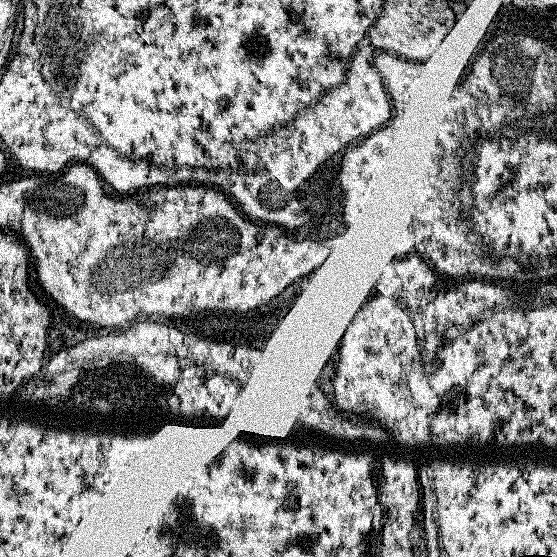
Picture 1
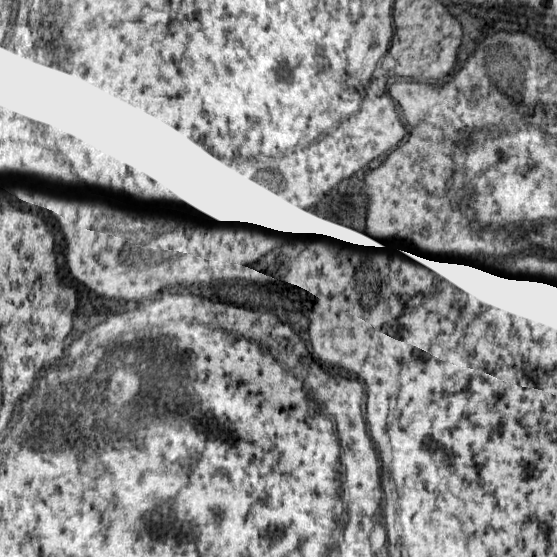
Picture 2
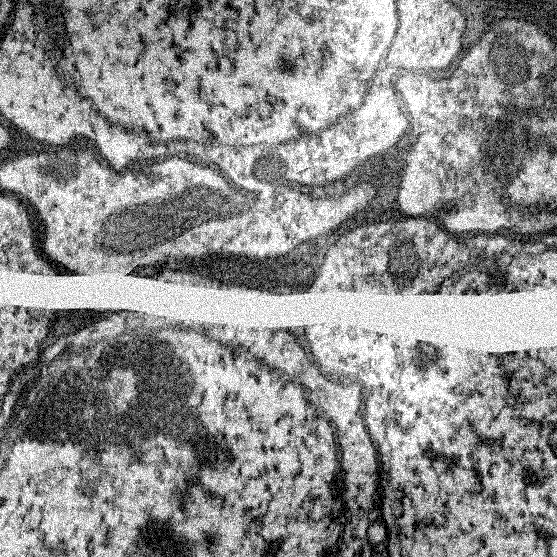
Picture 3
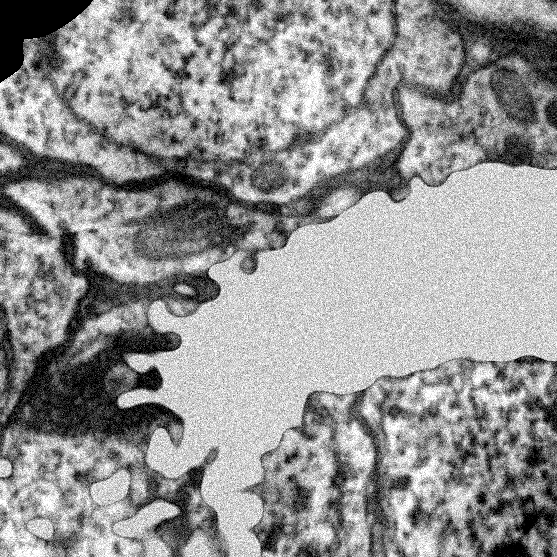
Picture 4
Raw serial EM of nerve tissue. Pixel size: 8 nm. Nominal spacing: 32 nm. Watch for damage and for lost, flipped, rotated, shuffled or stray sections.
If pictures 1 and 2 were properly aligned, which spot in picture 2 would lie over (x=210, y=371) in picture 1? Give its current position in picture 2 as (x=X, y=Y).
(x=236, y=334)

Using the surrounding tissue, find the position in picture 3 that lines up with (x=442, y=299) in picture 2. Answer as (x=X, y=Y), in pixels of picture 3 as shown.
(x=480, y=278)

